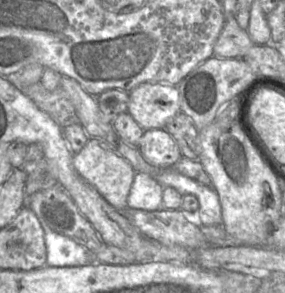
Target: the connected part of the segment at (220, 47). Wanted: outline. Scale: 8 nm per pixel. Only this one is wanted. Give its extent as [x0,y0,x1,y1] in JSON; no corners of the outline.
[214,16,255,58]

